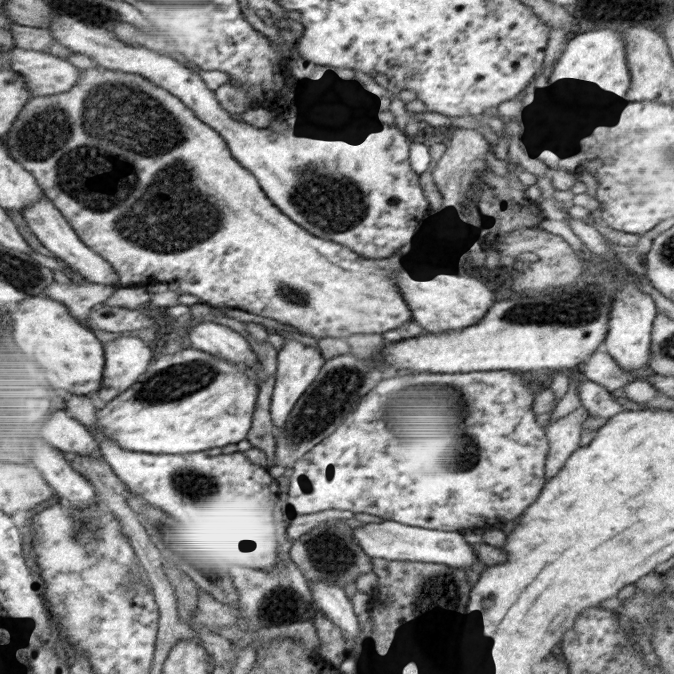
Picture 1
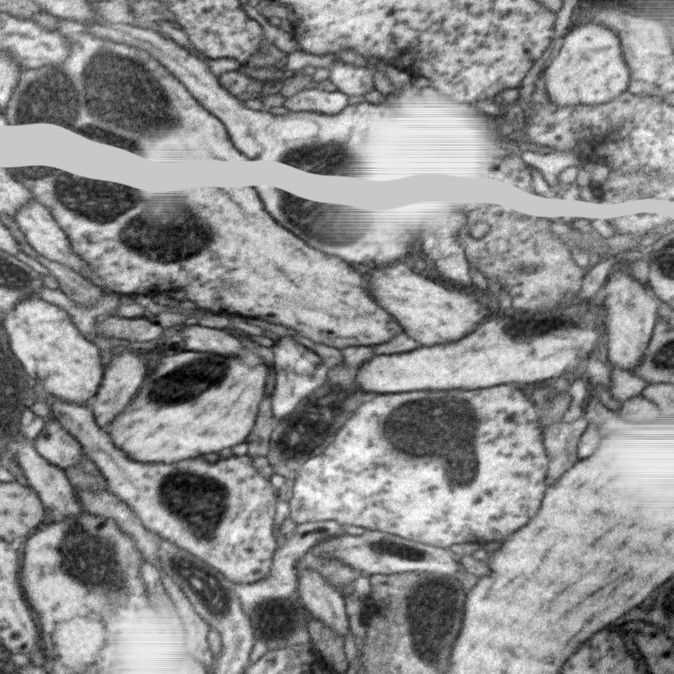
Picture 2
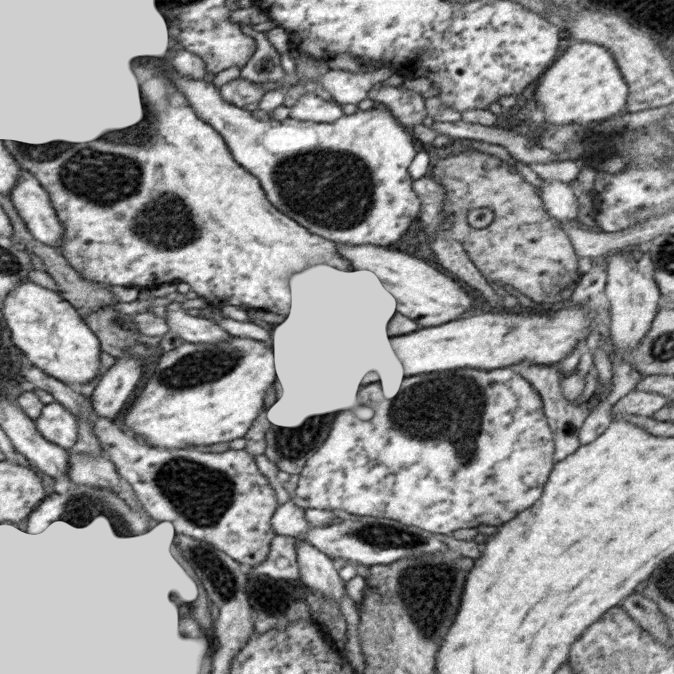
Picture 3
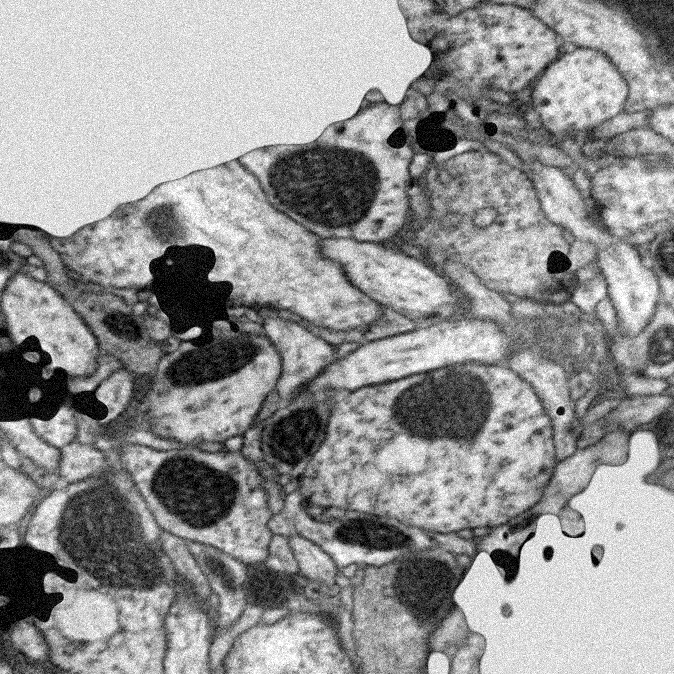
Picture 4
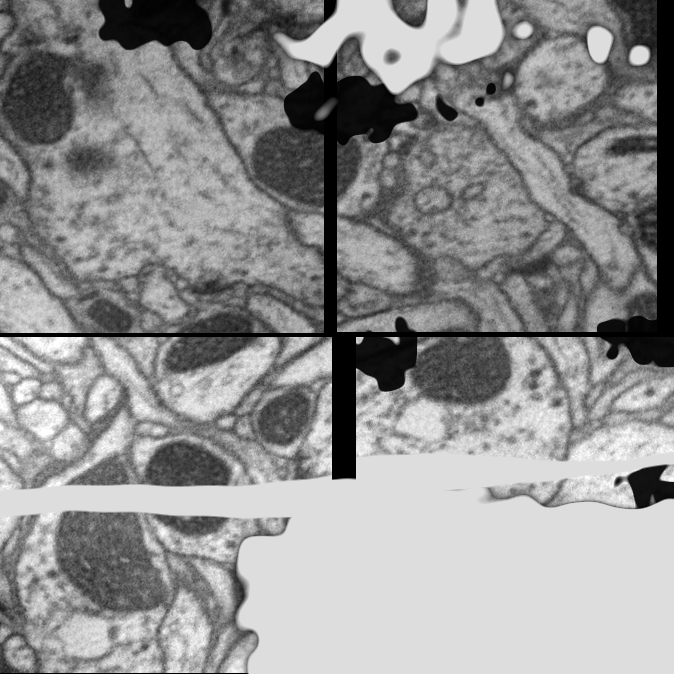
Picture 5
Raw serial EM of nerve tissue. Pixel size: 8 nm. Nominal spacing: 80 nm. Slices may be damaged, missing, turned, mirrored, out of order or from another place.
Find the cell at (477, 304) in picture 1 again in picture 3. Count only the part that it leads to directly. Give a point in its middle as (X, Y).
(412, 288)

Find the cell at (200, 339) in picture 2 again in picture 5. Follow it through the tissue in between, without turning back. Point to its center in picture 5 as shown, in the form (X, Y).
(159, 295)

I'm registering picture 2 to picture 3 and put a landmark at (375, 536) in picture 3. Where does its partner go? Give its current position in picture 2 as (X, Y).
(373, 549)

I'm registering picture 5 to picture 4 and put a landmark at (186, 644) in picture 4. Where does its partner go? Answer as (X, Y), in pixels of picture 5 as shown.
(181, 656)

